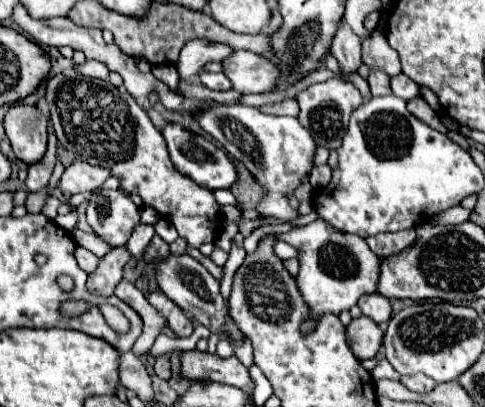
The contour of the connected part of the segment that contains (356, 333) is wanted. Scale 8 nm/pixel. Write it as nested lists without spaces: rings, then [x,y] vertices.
[[[360,316],[360,318],[354,318],[346,326],[346,336],[348,336],[348,344],[354,356],[358,360],[368,360],[378,354],[384,332],[378,328],[374,320]]]

